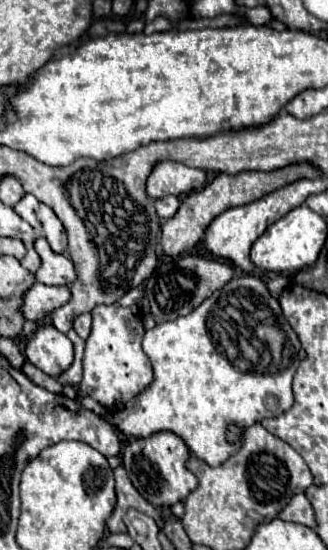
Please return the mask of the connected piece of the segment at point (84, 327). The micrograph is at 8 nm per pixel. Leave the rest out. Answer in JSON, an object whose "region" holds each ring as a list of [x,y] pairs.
{"region":[[[85,313],[85,315],[79,315],[75,321],[73,321],[73,329],[77,331],[77,335],[87,341],[89,337],[89,331],[91,331],[91,315]]]}

